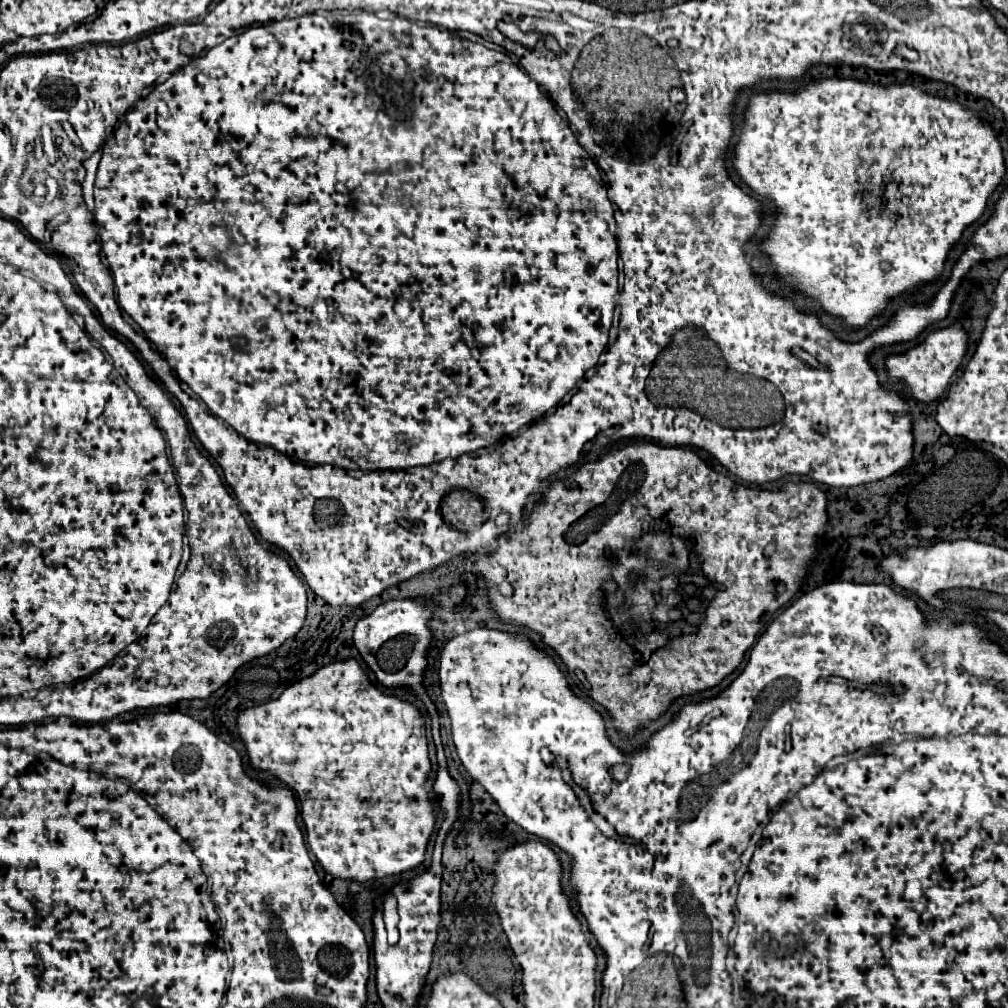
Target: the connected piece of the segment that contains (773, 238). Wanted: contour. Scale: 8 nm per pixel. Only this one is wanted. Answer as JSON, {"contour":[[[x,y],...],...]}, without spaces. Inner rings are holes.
{"contour":[[[824,79],[820,83],[810,83],[800,93],[794,95],[788,93],[754,95],[750,99],[746,111],[746,125],[734,153],[734,169],[750,189],[776,203],[778,219],[762,245],[762,249],[772,261],[774,271],[782,275],[790,287],[816,297],[824,311],[842,317],[848,327],[864,327],[870,317],[884,311],[886,301],[890,297],[902,295],[906,291],[916,291],[918,285],[940,277],[948,249],[960,239],[964,227],[984,213],[990,193],[998,187],[1004,175],[1004,159],[1000,143],[996,141],[990,125],[982,123],[976,113],[964,109],[956,101],[944,101],[908,85],[874,87],[854,79]],[[868,185],[884,185],[884,193],[880,197],[878,195],[874,197],[874,207],[868,205],[866,195]]]}

